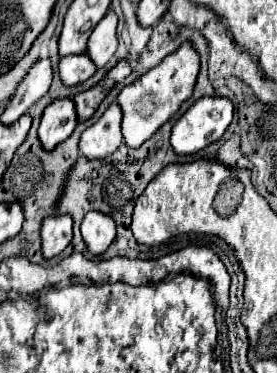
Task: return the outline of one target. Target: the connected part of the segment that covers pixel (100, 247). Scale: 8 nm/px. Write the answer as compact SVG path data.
M91 211L81 223L81 235L87 249L93 255L101 255L115 239L115 221L101 211Z

